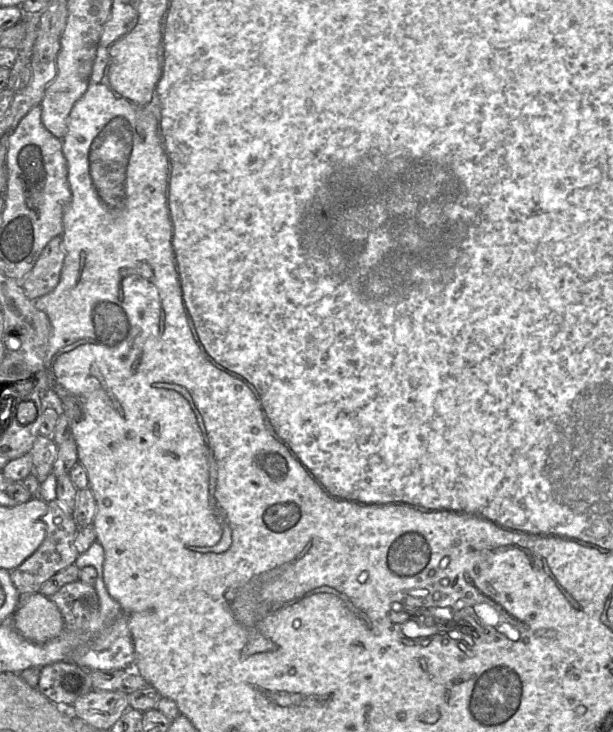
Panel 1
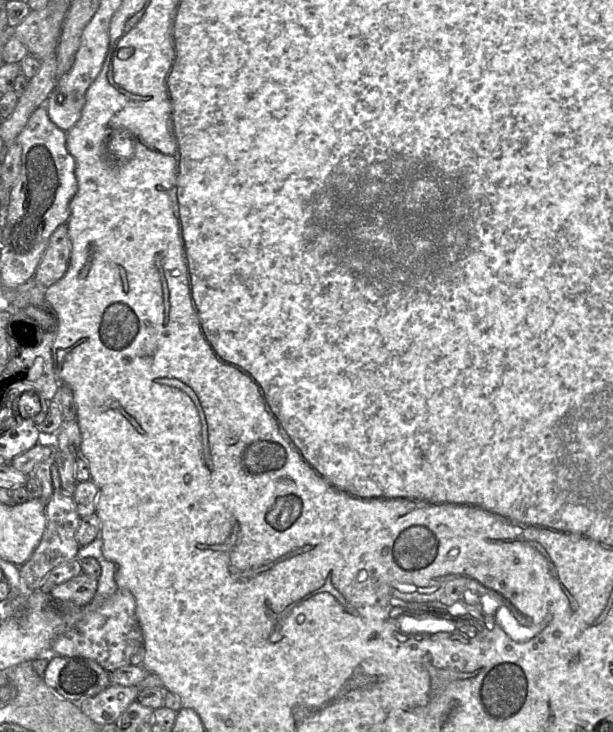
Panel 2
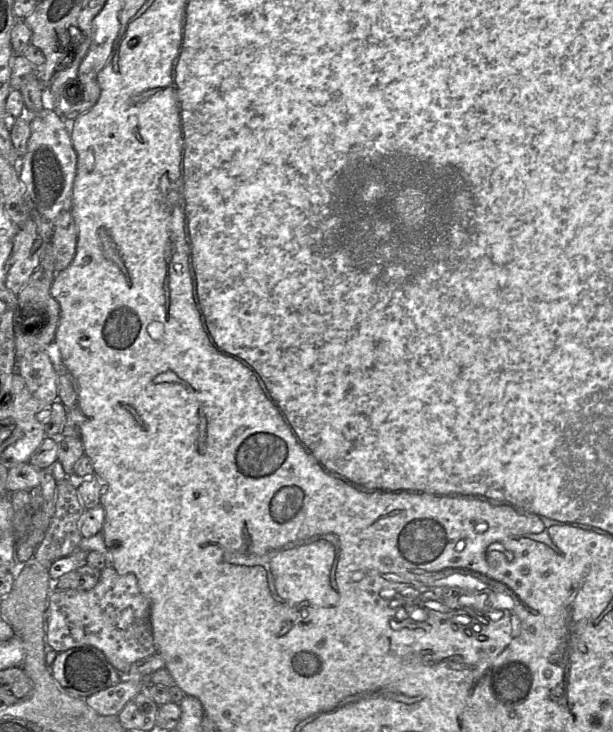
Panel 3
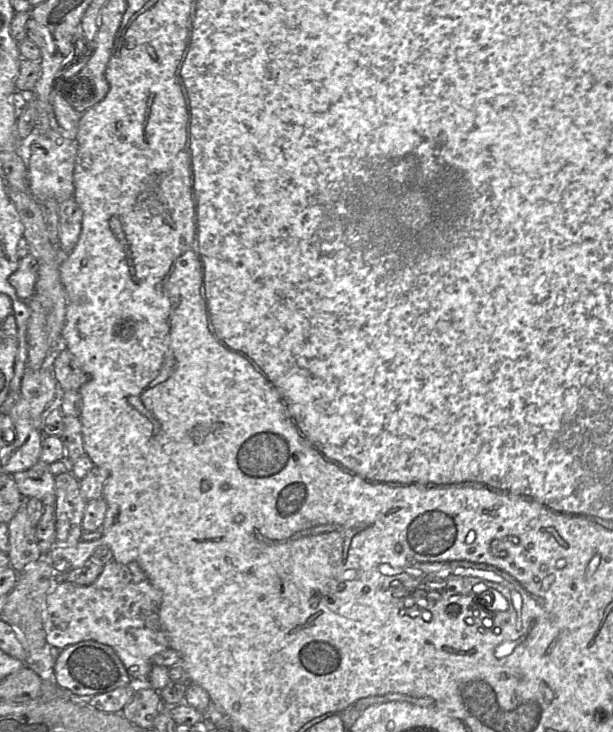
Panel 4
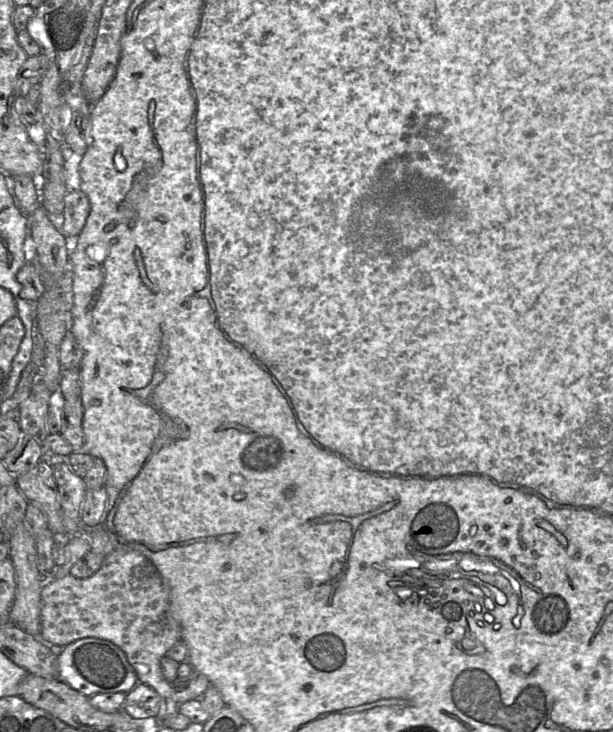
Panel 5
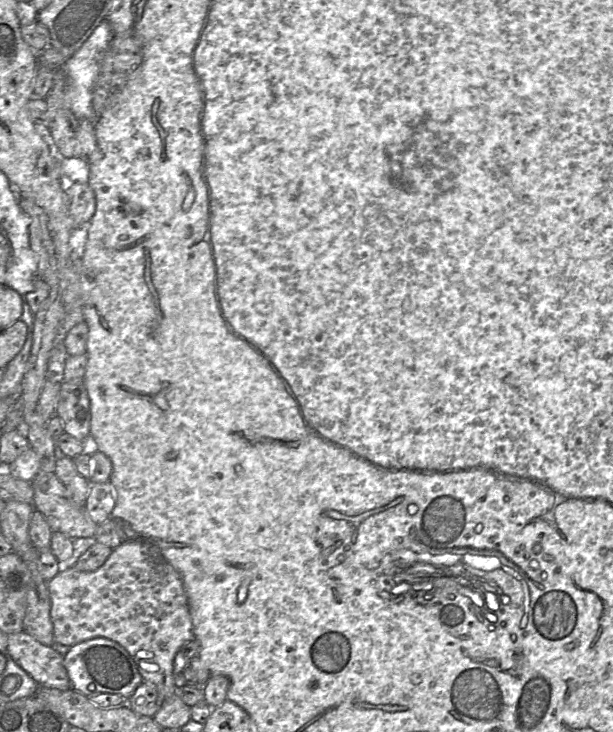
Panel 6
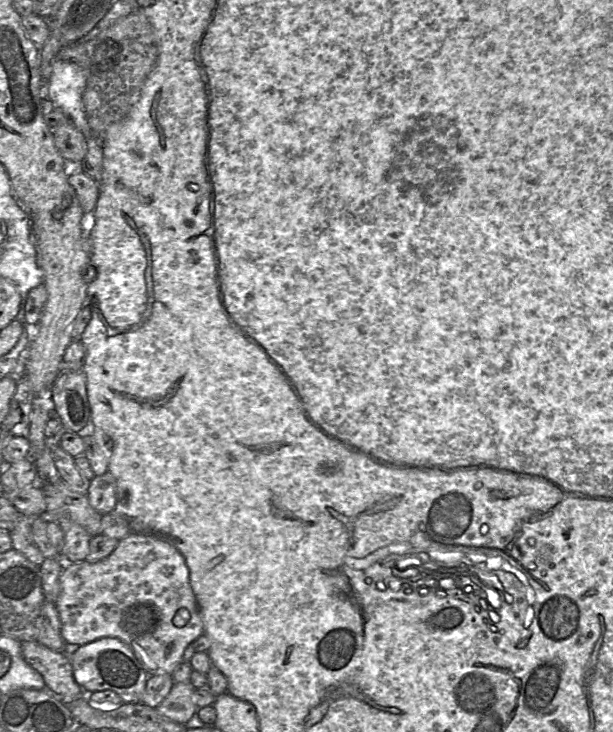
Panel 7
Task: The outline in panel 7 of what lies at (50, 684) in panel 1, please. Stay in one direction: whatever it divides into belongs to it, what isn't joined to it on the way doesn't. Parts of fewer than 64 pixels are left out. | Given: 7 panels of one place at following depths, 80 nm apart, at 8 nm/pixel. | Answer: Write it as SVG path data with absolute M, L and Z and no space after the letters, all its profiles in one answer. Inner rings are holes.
M101 638L80 646L69 658L73 677L85 693L110 690L116 693L123 703L141 703L149 675L120 640Z

